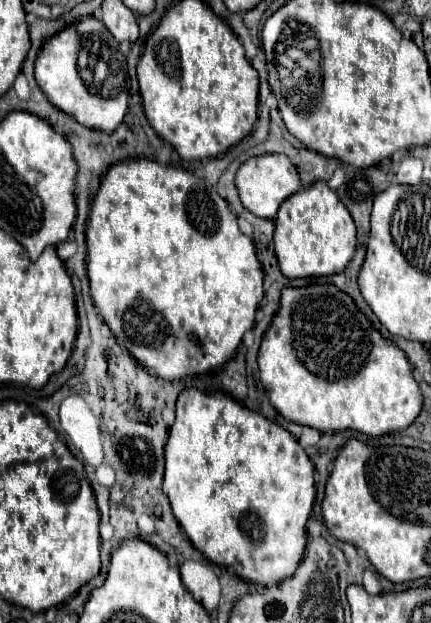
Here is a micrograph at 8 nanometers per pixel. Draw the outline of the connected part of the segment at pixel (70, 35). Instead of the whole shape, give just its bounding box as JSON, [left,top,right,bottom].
[35,16,129,132]

